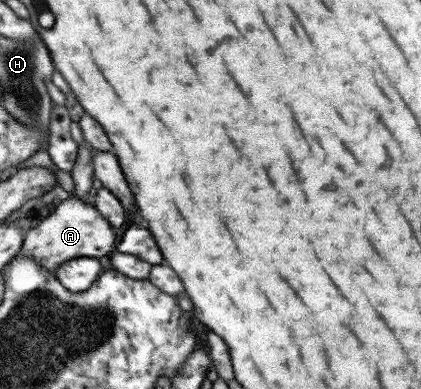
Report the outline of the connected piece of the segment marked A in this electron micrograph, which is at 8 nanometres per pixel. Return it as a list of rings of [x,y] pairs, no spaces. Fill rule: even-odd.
[[[69,196],[55,206],[53,212],[35,227],[25,232],[17,253],[29,255],[47,271],[55,272],[55,269],[65,261],[79,257],[98,259],[107,253],[111,254],[113,247],[115,247],[115,233],[109,221],[106,221],[91,203]]]

